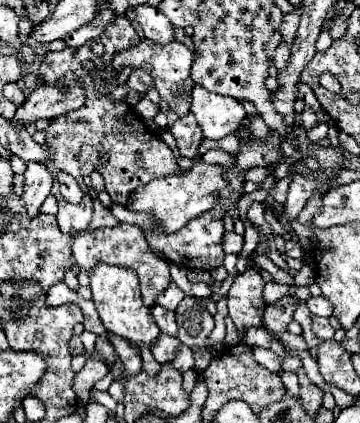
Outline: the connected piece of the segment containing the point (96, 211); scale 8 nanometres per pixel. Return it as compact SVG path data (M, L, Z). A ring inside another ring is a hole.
M98 199L93 201L93 214L92 219L87 227L87 231L96 230L98 228L109 227L113 228L118 224L118 220L112 216L112 212L108 208L104 208ZM112 220L112 222L110 222Z

